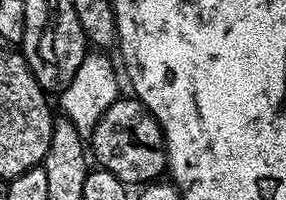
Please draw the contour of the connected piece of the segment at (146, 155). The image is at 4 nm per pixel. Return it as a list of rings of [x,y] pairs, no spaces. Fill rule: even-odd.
[[[121,96],[106,108],[106,112],[102,112],[90,135],[90,154],[99,169],[110,172],[125,184],[151,183],[165,173],[168,165],[162,128],[135,96]]]

